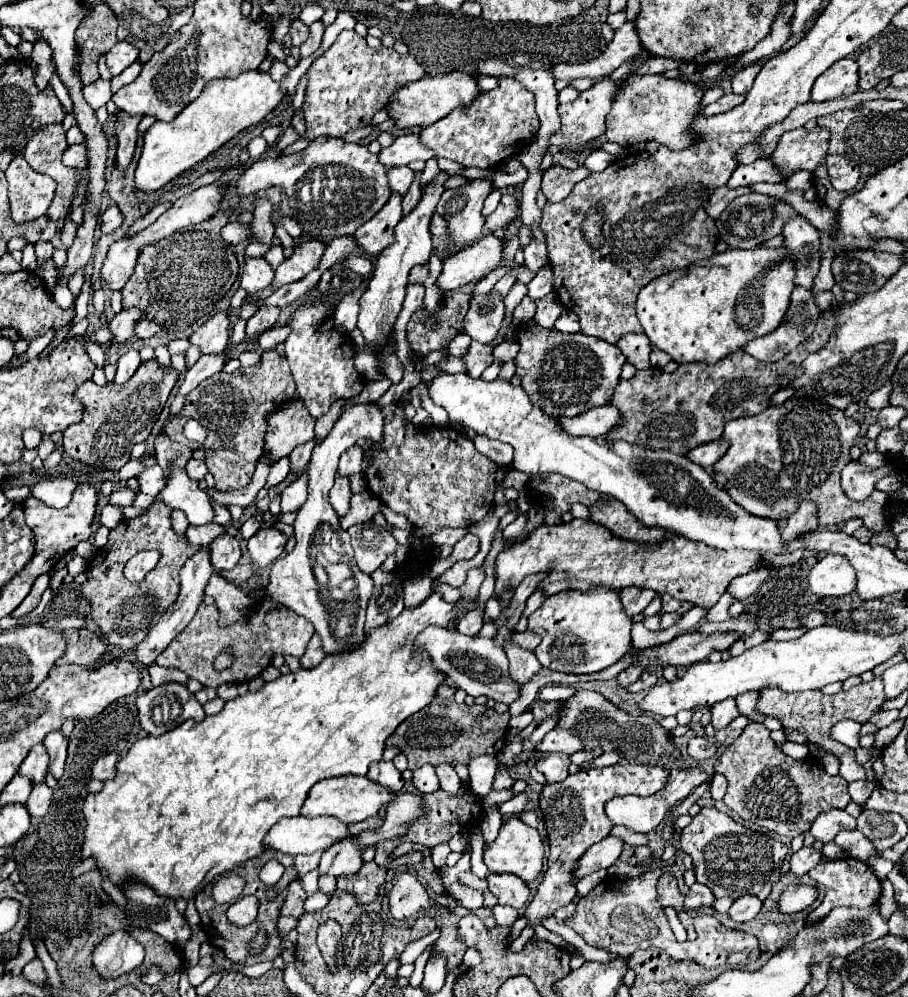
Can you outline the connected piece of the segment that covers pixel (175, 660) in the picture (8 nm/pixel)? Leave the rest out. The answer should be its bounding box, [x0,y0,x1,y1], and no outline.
[157,598,315,688]

